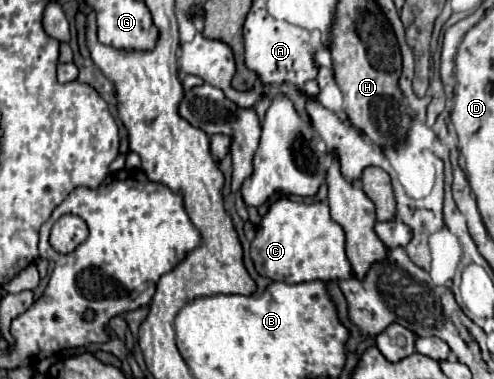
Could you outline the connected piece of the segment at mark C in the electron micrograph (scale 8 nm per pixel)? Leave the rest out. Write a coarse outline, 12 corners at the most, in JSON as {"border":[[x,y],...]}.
{"border":[[279,198],[251,242],[277,282],[351,276],[325,202]]}

